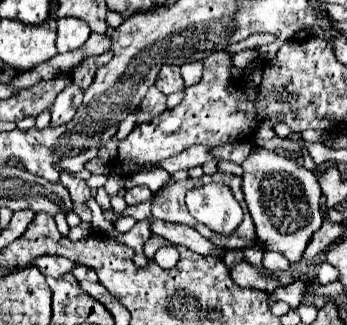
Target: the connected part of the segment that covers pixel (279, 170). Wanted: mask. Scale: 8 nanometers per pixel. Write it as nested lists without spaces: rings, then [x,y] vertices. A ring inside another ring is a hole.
[[[266,148],[250,152],[242,168],[242,190],[256,228],[258,246],[262,250],[284,254],[292,264],[302,262],[308,242],[322,224],[322,216],[318,210],[322,192],[316,176],[304,166],[298,166],[296,160],[282,158]]]

